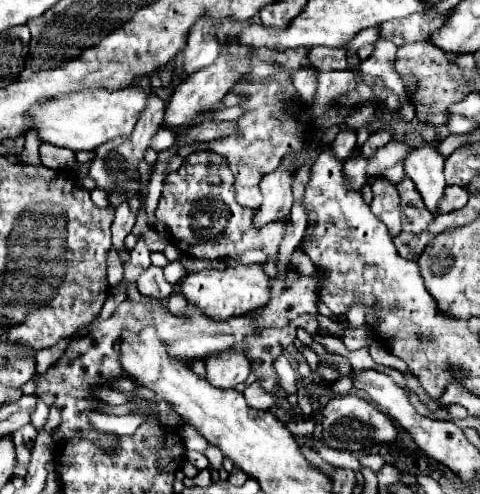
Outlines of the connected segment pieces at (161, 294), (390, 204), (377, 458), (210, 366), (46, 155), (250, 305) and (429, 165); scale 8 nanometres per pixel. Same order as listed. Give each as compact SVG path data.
M150 266L146 272L142 272L140 278L136 280L136 284L138 284L140 294L148 296L148 298L166 300L172 294L172 286L164 280L162 268L158 268L158 266Z
M370 180L370 186L374 192L370 210L386 224L390 238L396 238L400 232L400 200L396 196L396 184L388 184L386 180Z
M368 454L368 456L360 458L360 464L366 466L366 468L370 468L372 472L378 472L384 466L384 458L380 454Z
M228 352L228 356L216 356L216 360L208 360L206 370L206 380L214 388L230 390L248 378L250 364L240 352Z
M42 144L40 146L40 160L44 166L48 166L52 170L64 170L64 168L72 168L76 164L76 154L68 148Z
M260 264L252 266L228 266L224 270L202 270L188 274L182 280L182 288L186 294L186 300L196 304L200 312L208 316L216 316L216 320L226 320L232 316L248 314L260 306L264 306L270 300L270 276L262 270Z
M418 144L404 158L404 170L414 180L426 208L432 214L436 212L436 204L440 196L444 196L444 188L446 188L442 174L444 162L446 156L442 156L438 148L432 144Z

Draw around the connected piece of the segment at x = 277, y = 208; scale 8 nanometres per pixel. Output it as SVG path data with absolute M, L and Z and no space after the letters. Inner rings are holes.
M278 168L276 172L270 172L262 178L260 190L262 190L262 204L254 212L254 226L262 228L270 222L286 220L290 214L290 208L294 204L292 198L292 172L288 168Z

